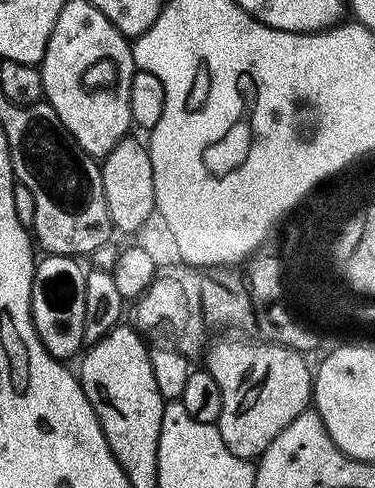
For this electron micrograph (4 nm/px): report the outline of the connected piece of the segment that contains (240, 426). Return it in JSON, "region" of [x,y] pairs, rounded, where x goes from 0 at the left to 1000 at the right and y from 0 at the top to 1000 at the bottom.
{"region":[[[592,693],[549,713],[544,746],[549,760],[565,768],[571,783],[581,783],[581,799],[592,799],[592,848],[581,875],[592,889],[592,906],[613,914],[613,930],[648,943],[680,945],[691,939],[709,914],[795,857],[795,848],[824,842],[837,820],[837,762],[816,740],[813,723],[789,721],[757,707],[712,703],[701,695],[672,693]]]}

